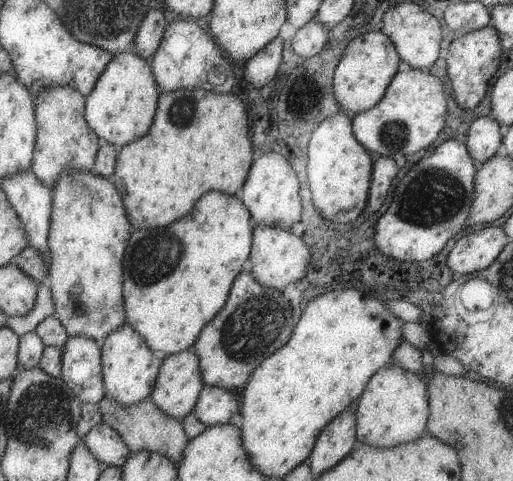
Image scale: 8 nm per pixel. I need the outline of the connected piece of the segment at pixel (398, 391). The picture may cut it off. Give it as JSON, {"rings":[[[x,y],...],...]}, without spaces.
{"rings":[[[384,365],[376,371],[358,397],[356,414],[356,436],[361,442],[389,448],[404,444],[426,434],[429,406],[426,386],[419,375],[399,366]]]}

